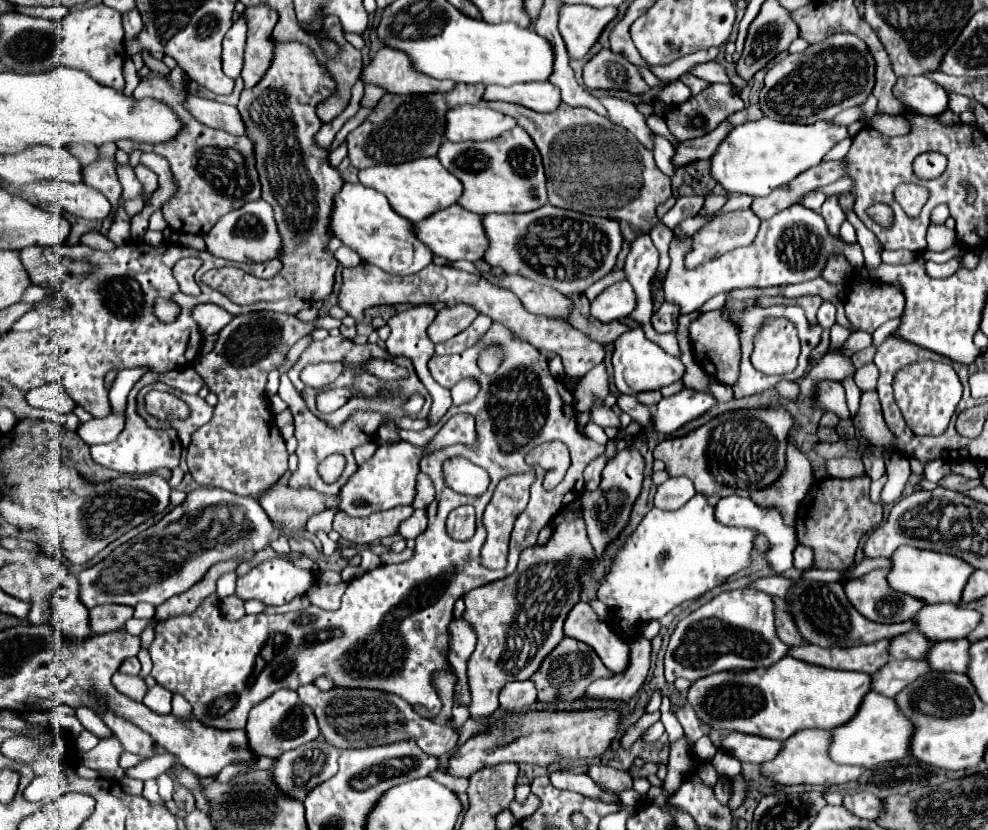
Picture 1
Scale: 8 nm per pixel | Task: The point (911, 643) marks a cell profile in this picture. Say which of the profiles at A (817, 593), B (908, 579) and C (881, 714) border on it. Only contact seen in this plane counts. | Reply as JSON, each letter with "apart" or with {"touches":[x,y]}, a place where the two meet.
{"A":{"touches":[901,633]},"B":"apart","C":"apart"}

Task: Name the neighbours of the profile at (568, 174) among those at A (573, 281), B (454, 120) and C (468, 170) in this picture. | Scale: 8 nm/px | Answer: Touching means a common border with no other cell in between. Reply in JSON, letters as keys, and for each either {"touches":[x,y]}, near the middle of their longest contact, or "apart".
{"A":{"touches":[591,215]},"B":{"touches":[502,112]},"C":{"touches":[540,156]}}

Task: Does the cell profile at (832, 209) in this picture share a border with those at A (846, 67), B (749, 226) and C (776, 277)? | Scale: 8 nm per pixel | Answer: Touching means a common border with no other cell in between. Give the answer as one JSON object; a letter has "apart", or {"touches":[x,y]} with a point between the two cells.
{"A":"apart","B":"apart","C":{"touches":[826,225]}}

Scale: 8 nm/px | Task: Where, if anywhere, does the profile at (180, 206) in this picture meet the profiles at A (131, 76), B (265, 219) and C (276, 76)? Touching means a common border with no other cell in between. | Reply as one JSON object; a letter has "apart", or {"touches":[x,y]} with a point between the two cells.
{"A":{"touches":[135,88]},"B":{"touches":[230,211]},"C":{"touches":[254,164]}}

